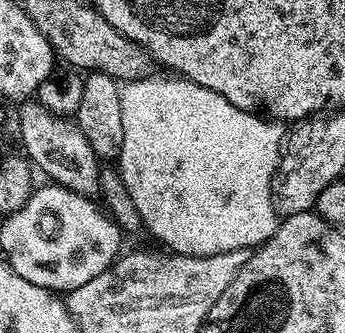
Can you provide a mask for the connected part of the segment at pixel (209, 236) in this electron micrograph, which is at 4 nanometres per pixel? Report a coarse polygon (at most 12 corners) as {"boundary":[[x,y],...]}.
{"boundary":[[175,76],[121,90],[117,169],[184,258],[279,227],[282,125]]}

